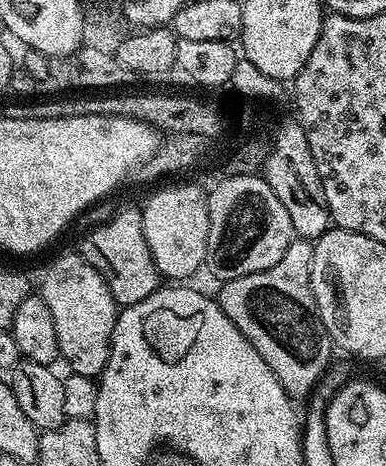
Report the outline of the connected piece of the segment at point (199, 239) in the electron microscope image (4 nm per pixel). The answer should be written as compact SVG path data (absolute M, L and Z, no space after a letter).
M177 184L174 188L161 188L140 209L143 234L162 277L173 282L185 282L188 276L202 271L207 254L209 233L209 205L206 193L193 184Z

